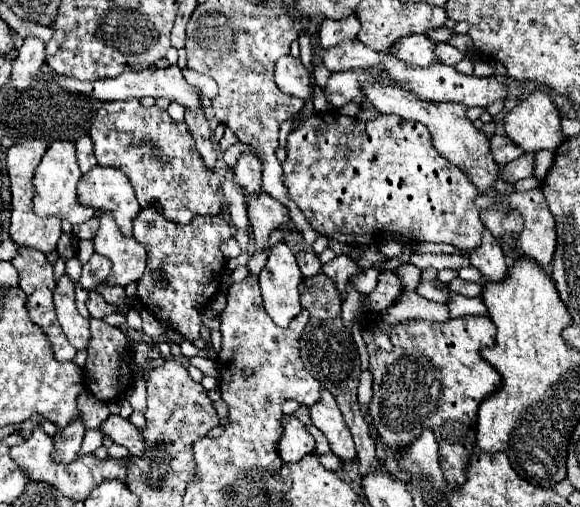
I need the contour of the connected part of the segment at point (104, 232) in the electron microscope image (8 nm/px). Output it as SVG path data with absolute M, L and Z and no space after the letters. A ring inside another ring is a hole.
M106 211L100 213L100 227L94 237L94 249L112 261L112 273L106 279L108 283L126 287L128 283L134 283L142 277L146 249L134 237L122 235L114 223L114 215L106 215Z

